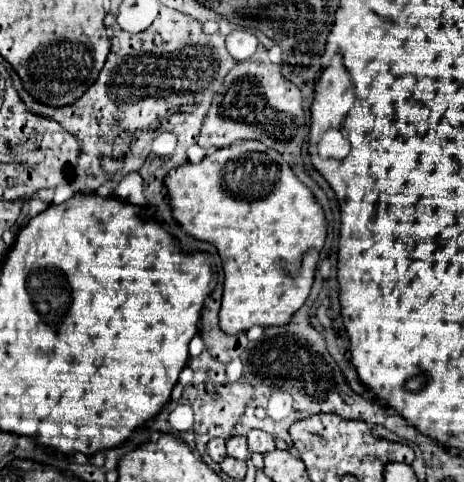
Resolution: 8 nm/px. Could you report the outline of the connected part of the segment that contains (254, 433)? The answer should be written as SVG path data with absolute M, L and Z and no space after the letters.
M250 430L248 432L248 448L250 448L250 452L264 454L264 452L276 448L276 440L274 440L274 436L270 436L264 430Z

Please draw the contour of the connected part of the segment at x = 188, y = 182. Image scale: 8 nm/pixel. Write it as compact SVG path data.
M246 140L220 148L208 154L202 162L186 162L172 168L164 180L168 188L170 206L180 226L194 238L212 242L224 264L224 296L220 308L220 328L226 334L238 334L250 326L282 326L292 314L300 310L310 294L310 288L298 288L296 274L302 268L302 256L308 250L322 250L326 242L326 214L314 198L312 190L304 186L292 172L290 164L278 150L266 148L262 142Z

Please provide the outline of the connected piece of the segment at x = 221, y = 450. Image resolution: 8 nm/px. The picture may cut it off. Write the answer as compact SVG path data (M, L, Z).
M214 438L208 442L208 454L212 456L214 462L222 462L226 458L226 440L224 438Z

